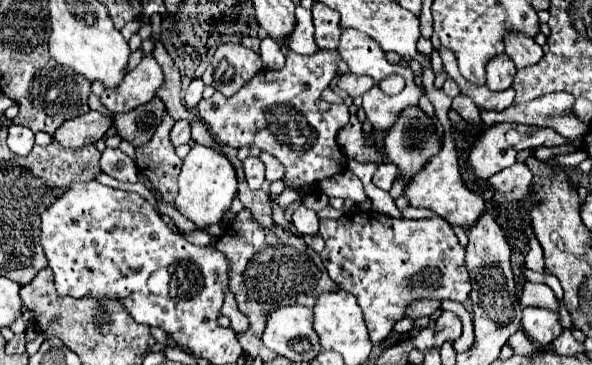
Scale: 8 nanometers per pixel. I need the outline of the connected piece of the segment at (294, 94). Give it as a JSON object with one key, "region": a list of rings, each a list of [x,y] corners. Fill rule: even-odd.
{"region":[[[336,49],[334,51],[318,51],[310,57],[296,55],[290,51],[286,55],[284,69],[258,71],[258,75],[250,83],[246,83],[240,91],[236,91],[232,97],[224,97],[222,93],[216,91],[210,99],[202,99],[196,107],[198,117],[208,125],[208,129],[212,131],[216,141],[220,141],[224,145],[230,145],[234,149],[256,146],[262,151],[272,153],[284,165],[282,181],[286,183],[286,187],[296,189],[296,191],[316,191],[316,189],[320,189],[322,179],[328,179],[328,177],[340,173],[348,163],[348,159],[344,157],[342,149],[338,149],[338,143],[336,143],[338,131],[350,119],[348,107],[326,103],[320,99],[322,89],[328,87],[330,81],[338,75],[340,61],[342,61],[342,57]]]}

